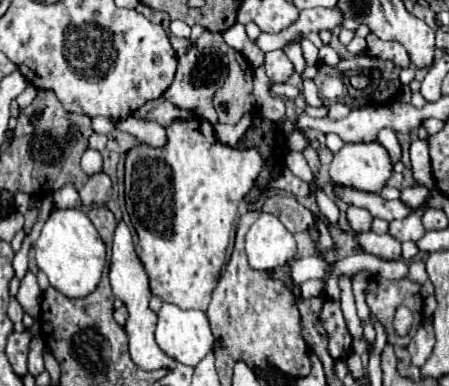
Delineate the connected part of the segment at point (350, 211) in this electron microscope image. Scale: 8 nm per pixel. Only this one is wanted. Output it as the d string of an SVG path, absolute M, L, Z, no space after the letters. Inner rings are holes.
M349 206L347 208L347 222L351 226L351 230L355 232L367 232L371 230L371 214L363 208L357 208L357 206Z

